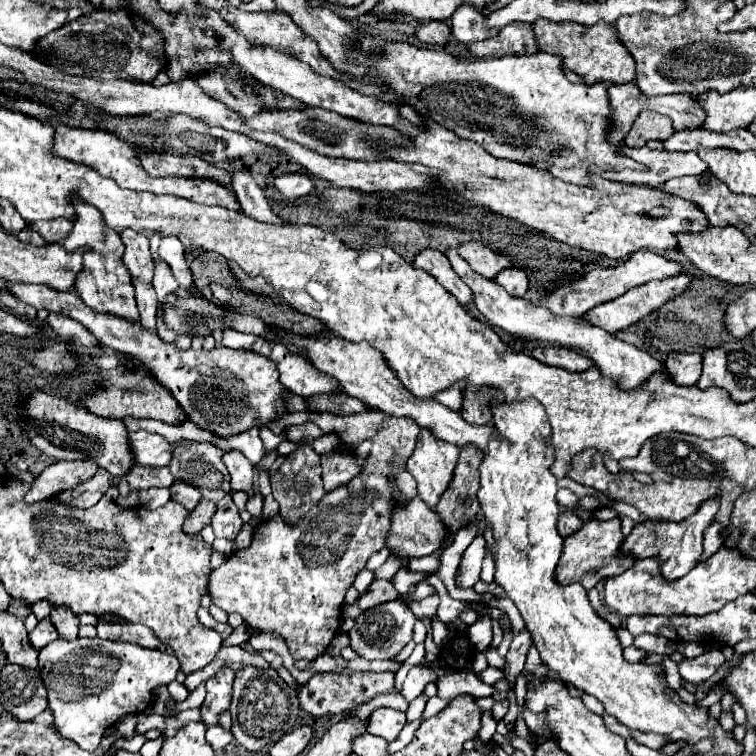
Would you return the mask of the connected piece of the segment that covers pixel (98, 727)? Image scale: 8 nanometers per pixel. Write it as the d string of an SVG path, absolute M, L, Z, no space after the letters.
M58 638L40 650L38 668L48 690L54 728L80 748L94 752L108 726L128 714L146 710L152 690L160 684L170 684L176 678L180 662L176 656L134 642L100 638L76 638L68 642Z

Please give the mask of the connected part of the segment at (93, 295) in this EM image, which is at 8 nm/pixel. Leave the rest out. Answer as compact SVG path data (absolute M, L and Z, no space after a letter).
M74 196L72 206L74 206L74 212L76 212L74 228L66 236L62 246L68 252L78 252L80 250L84 254L84 268L78 274L76 284L74 284L76 294L82 298L82 302L86 306L90 306L98 314L112 314L112 316L130 320L130 322L138 322L140 316L138 316L138 308L136 308L132 276L122 262L124 244L120 240L120 236L114 230L106 228L104 220L102 220L102 212L98 212L98 208L90 206L82 198Z

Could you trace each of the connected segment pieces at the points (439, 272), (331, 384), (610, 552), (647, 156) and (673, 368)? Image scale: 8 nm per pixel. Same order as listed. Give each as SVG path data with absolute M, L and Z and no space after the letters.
M432 248L422 250L414 258L414 268L422 268L428 274L432 274L438 280L438 284L442 284L450 294L454 294L458 298L460 304L470 302L470 298L472 298L470 288L466 288L466 284L462 284L462 280L450 266L450 260L440 250L432 250Z
M224 330L224 338L222 338L222 346L228 346L228 348L250 348L274 362L278 362L278 370L280 370L280 380L282 384L298 394L298 396L304 396L304 398L310 398L310 396L318 396L318 394L342 394L340 390L340 384L338 380L332 380L332 376L326 376L322 374L320 370L316 370L306 358L302 356L296 356L292 352L288 352L288 348L284 344L278 344L278 342L270 342L266 338L260 338L260 336L254 336L254 334L242 334L242 332L236 332L236 330Z
M620 518L608 520L608 522L600 522L600 520L592 520L588 524L584 524L578 532L574 532L572 536L568 536L564 540L564 552L558 564L558 580L560 584L570 584L570 582L582 582L588 588L596 586L600 580L608 578L608 576L618 576L626 570L630 570L634 566L634 554L624 554L622 552L622 530L620 530Z
M620 146L616 150L618 156L628 156L644 166L644 170L600 170L592 168L594 174L622 184L644 184L644 186L660 186L662 182L686 174L700 174L706 170L706 164L696 151L669 152L668 150L650 150L648 146L630 148Z
M670 352L666 358L666 372L678 386L694 386L700 378L702 370L702 356L700 354L684 354L684 352Z

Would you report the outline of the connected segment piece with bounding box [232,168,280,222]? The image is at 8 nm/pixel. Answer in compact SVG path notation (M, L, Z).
M246 168L236 170L232 176L232 188L234 188L236 198L246 216L252 216L258 222L280 222L280 218L270 210L266 196L258 192L262 188L256 184L250 170L246 170Z

